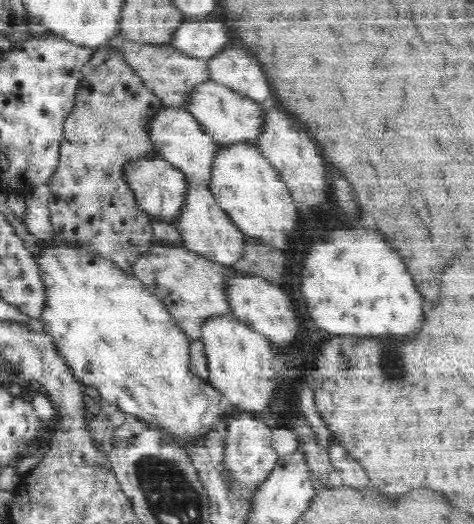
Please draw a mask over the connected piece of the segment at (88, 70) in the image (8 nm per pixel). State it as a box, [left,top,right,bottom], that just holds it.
[47,47,166,274]

